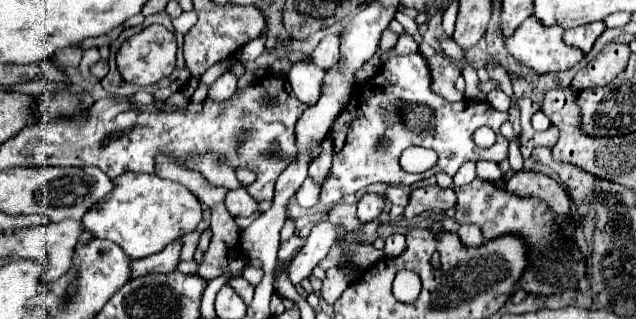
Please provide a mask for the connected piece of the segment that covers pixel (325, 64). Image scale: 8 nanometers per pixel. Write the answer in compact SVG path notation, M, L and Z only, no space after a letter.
M331 33L327 35L317 49L311 53L313 63L321 69L331 69L335 65L335 61L339 61L339 33Z

